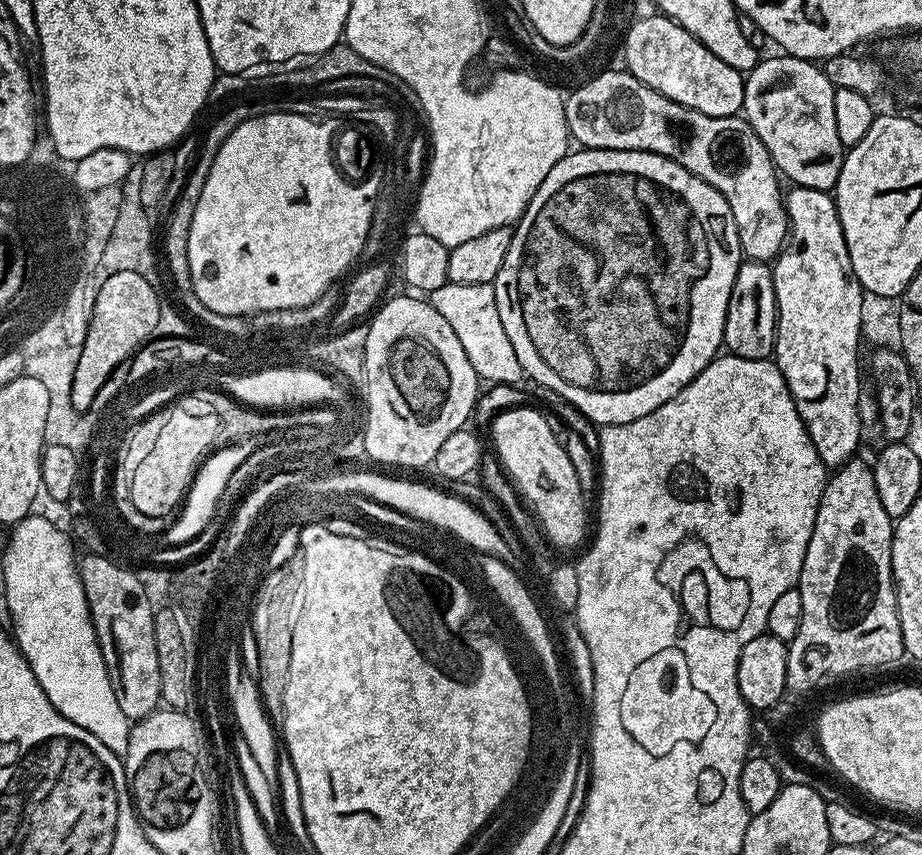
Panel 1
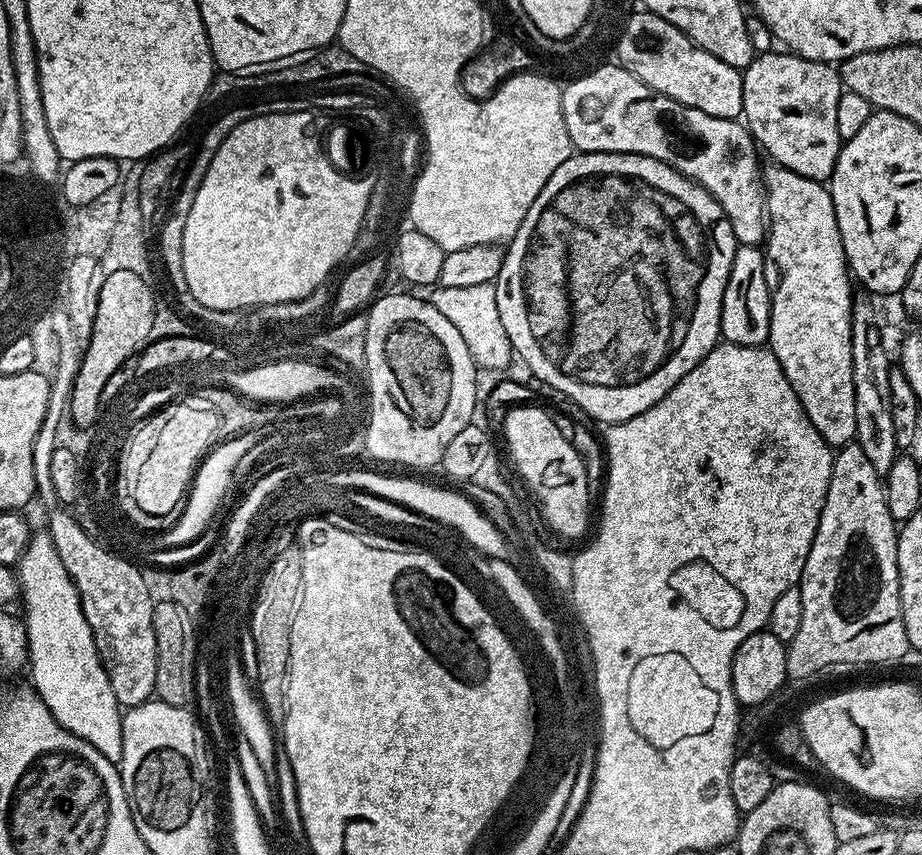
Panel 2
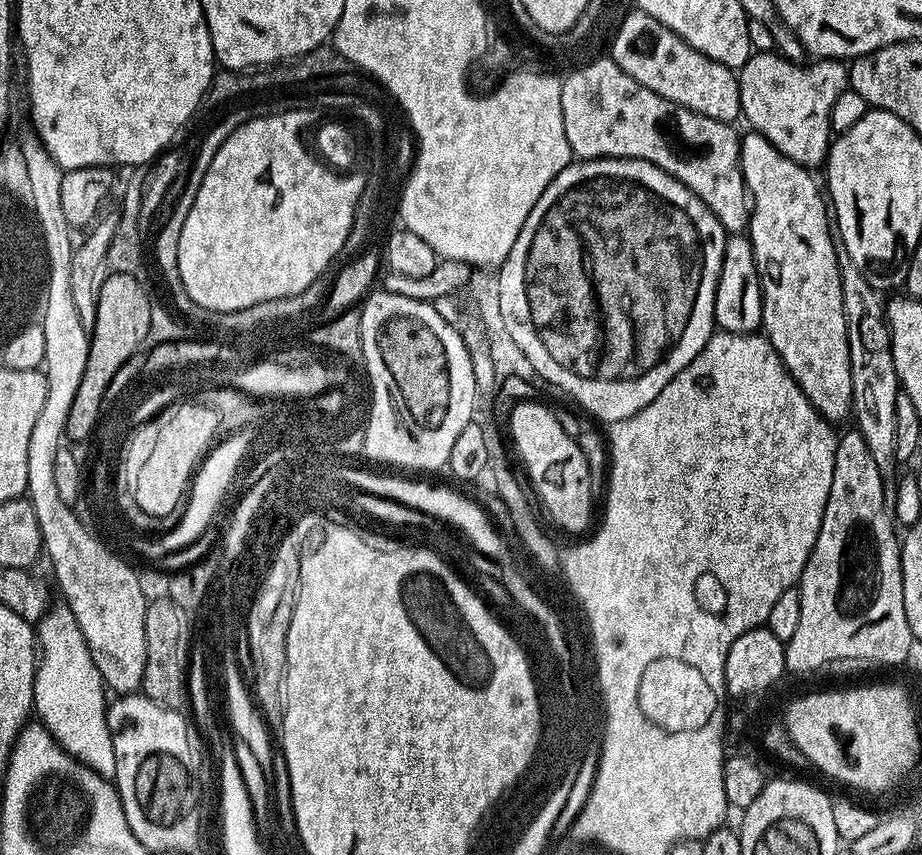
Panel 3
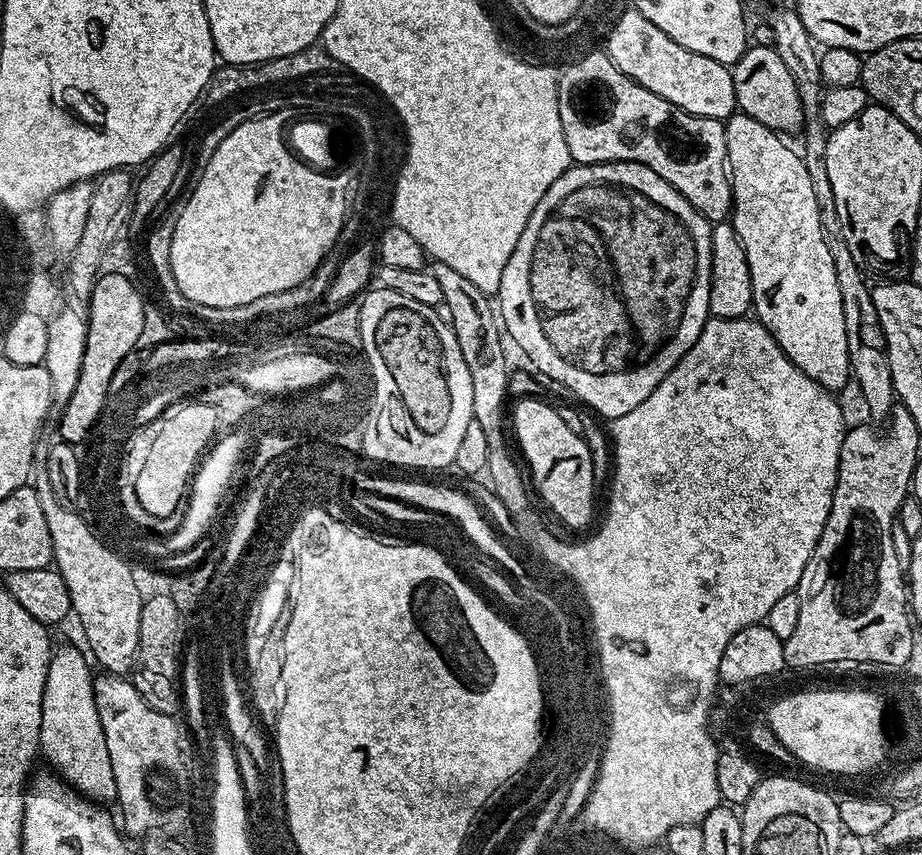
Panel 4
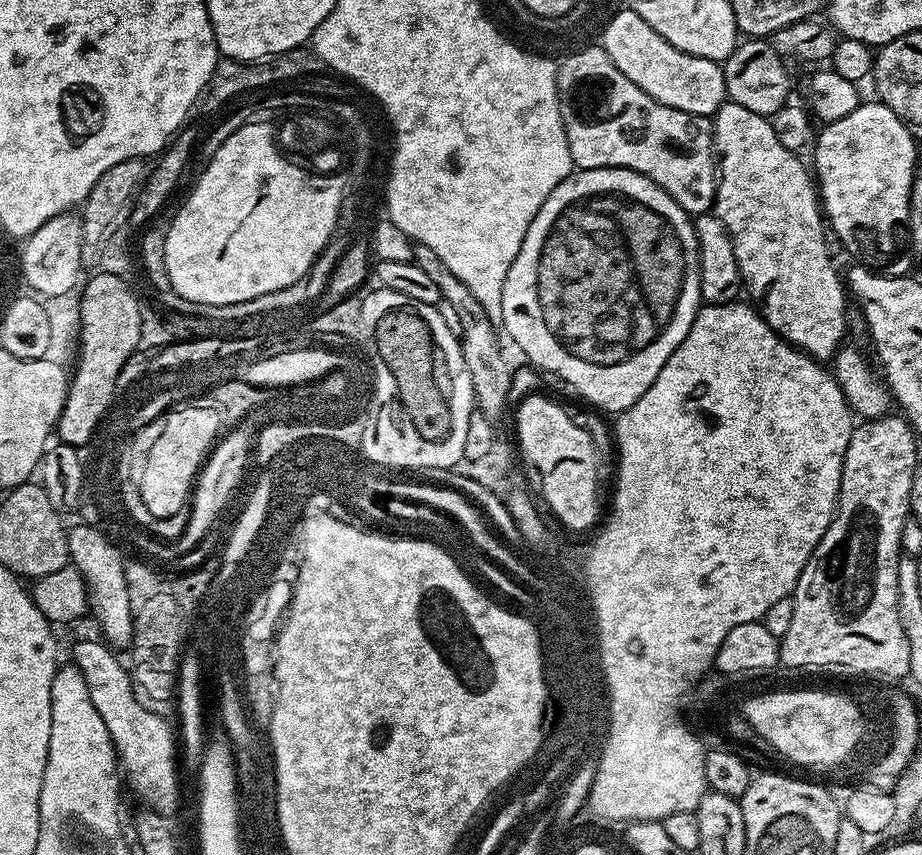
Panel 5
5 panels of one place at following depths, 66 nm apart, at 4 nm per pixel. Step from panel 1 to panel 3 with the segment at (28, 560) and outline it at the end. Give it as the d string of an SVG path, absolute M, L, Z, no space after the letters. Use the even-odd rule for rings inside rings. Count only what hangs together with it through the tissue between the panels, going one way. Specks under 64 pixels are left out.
M57 604L57 608L56 605L49 607L38 625L38 648L42 655L34 682L34 712L37 717L40 715L39 723L48 729L53 740L58 741L68 753L83 760L100 775L111 777L116 771L116 759L112 745L114 733L108 727L104 700L106 685L98 666L94 666L94 658L90 658L86 638L82 638L82 630L74 614L67 604Z

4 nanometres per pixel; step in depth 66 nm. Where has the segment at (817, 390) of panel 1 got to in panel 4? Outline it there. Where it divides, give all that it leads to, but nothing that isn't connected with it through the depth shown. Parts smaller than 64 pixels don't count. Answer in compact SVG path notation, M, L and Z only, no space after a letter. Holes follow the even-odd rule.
M741 111L728 117L724 133L728 175L732 182L730 223L742 242L742 250L746 250L746 262L750 262L755 319L766 326L790 362L797 364L807 376L824 388L837 390L850 380L846 319L834 260L830 256L830 247L826 246L826 238L823 237L817 199L814 198L813 183L804 165L804 157L784 141L787 139L783 135L773 128L762 126L762 122Z

